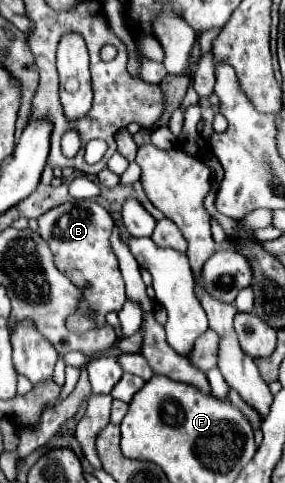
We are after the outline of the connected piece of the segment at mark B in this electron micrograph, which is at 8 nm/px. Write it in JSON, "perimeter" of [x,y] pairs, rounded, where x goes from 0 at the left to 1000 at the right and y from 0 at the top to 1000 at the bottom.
{"perimeter":[[[319,412],[221,420],[137,453],[137,487],[165,499],[193,553],[291,607],[263,648],[235,656],[235,677],[263,689],[361,677],[375,669],[368,652],[389,644],[418,648],[439,627],[439,586],[411,553],[411,532],[382,511],[389,474],[396,453],[382,437]]]}

